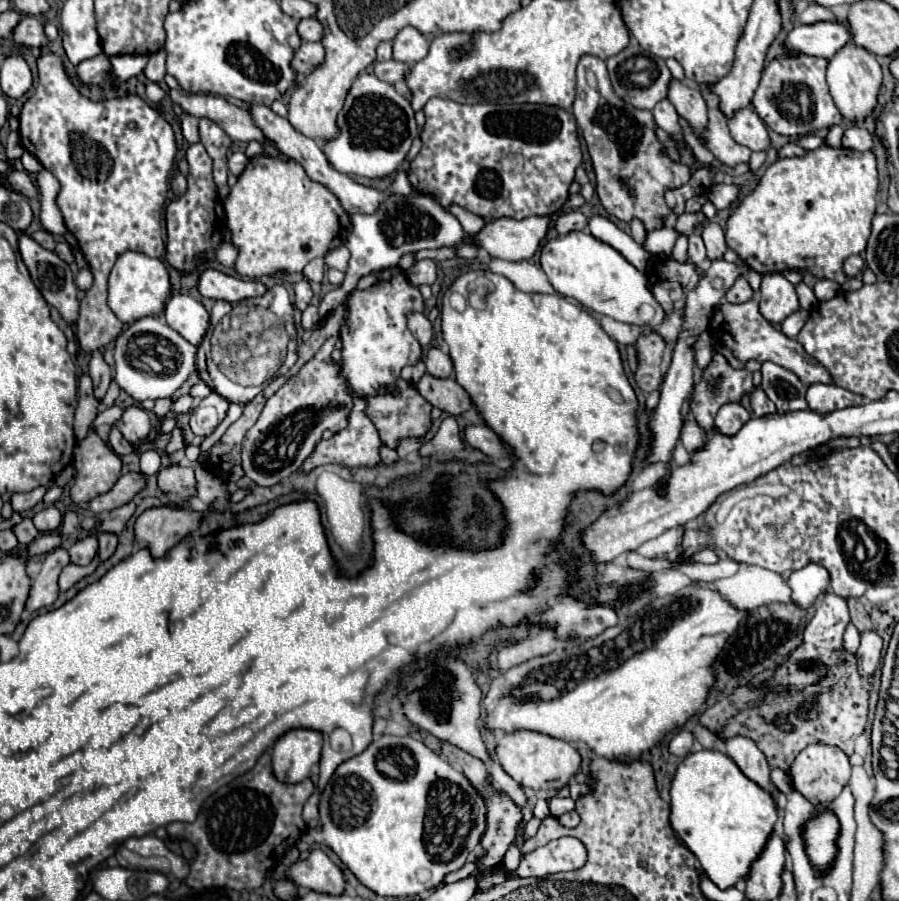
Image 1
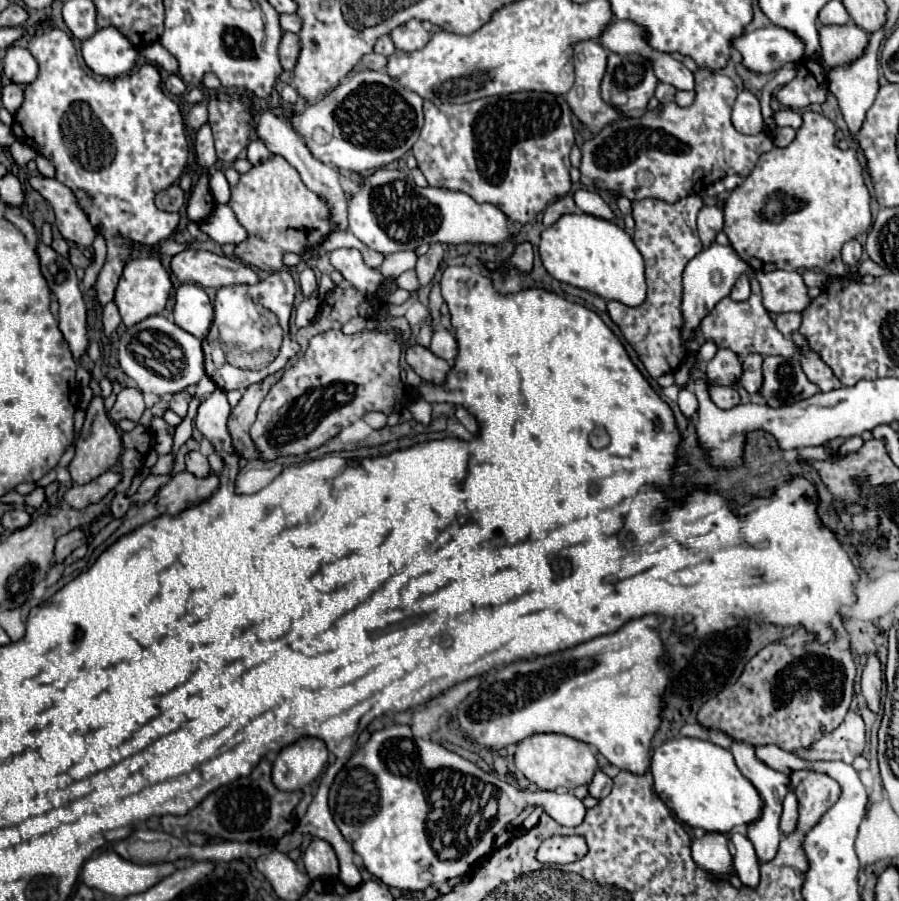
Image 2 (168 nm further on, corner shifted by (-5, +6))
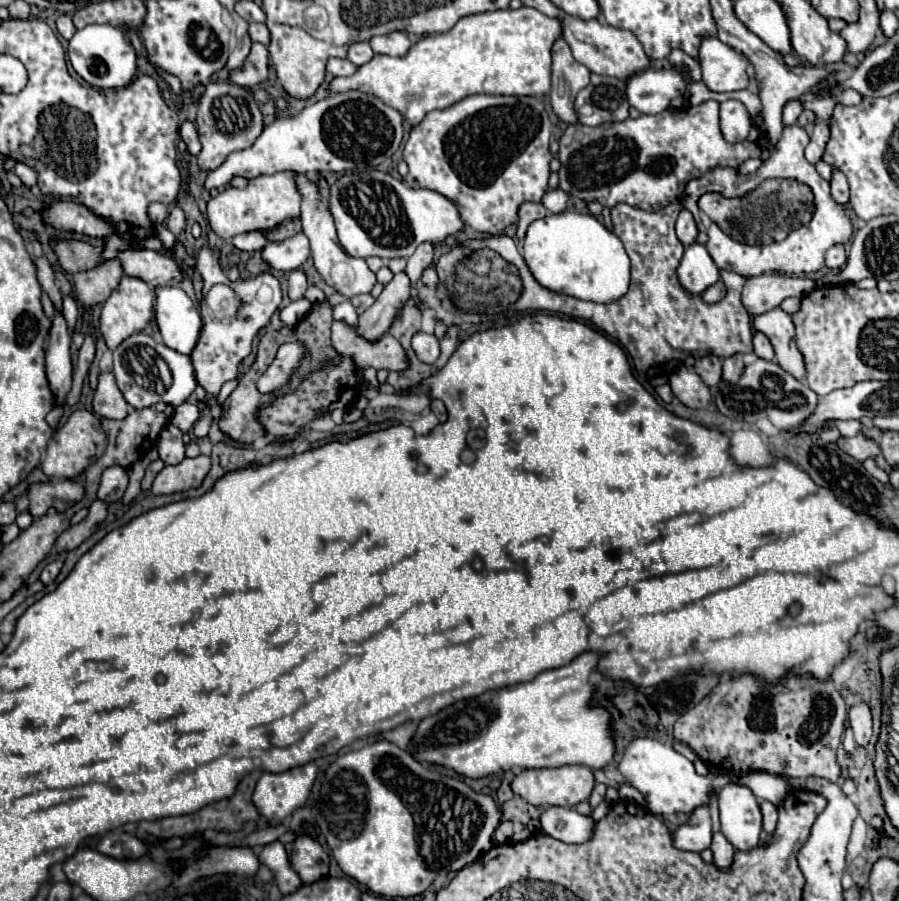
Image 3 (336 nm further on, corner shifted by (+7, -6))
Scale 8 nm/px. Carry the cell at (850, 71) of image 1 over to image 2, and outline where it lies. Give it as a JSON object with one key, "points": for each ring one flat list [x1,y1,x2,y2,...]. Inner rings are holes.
{"points":[[855,24,821,26,819,42,823,66,839,66,839,62,851,62,855,54,863,54,863,46,867,46,867,32]]}

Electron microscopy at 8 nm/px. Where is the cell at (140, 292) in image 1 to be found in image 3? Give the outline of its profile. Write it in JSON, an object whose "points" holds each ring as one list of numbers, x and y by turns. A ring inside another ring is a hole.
{"points":[[135,276,121,278,117,288,105,300,105,306,101,310,101,320,99,320,101,334,111,350,115,350,115,346,119,346,125,338,129,338,135,332,141,332,149,324,149,320,153,318,153,302,155,302,155,290,147,286,147,282]]}

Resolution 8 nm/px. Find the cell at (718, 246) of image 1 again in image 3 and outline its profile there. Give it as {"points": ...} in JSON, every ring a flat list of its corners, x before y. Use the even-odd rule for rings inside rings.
{"points":[[683,208,677,218,677,238,683,242,683,246,691,246,691,242,697,240,697,234,699,234,699,230,693,220,693,214]]}

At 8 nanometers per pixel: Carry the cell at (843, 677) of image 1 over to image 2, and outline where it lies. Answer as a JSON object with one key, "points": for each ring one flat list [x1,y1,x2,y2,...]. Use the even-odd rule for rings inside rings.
{"points":[[847,712,843,724,831,734,823,736,815,746,797,750,803,760,841,760,851,764,865,748,865,724,857,712]]}

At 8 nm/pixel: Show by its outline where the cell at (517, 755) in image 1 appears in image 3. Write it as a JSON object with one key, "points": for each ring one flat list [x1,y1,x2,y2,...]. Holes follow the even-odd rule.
{"points":[[569,764,569,766,559,766,559,768,529,768,523,770,521,774,517,774,511,782,511,790,515,794,519,794,521,798,525,798,529,804,533,806,565,806,565,808,573,808,577,802,583,802,589,798,591,790,593,790,593,772,591,768,583,766,583,764]]}

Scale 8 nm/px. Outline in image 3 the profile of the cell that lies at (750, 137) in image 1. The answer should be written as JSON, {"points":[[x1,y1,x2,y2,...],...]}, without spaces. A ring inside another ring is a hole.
{"points":[[725,100,721,102,721,132,723,138,731,144,743,142,753,128,753,120,739,100]]}

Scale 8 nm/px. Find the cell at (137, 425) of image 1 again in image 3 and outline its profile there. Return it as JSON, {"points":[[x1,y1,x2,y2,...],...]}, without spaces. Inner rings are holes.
{"points":[[109,372,99,376,99,386,93,398,93,412,99,418,109,418,109,420,123,420,129,414,129,404,123,398,119,386,115,384,113,374]]}

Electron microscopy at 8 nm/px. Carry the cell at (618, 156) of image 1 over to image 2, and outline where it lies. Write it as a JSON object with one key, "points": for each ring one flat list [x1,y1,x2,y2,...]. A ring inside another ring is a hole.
{"points":[[581,40,575,44,573,48,573,66,575,66,575,84,567,94,567,102,573,110,573,114,595,134,599,132,603,126,607,126,607,122,613,122,617,118,623,118,623,114,619,114,619,110,615,110,613,106,607,106,601,98,599,98,599,82,605,74,605,64,607,64,607,50,603,50,597,42,593,40]]}

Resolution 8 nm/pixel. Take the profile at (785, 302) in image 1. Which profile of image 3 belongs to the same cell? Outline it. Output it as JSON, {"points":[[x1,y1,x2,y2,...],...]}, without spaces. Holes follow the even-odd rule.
{"points":[[763,274,749,278,743,288,743,306,751,316,765,314,777,308,785,298,797,296,803,298,815,288,815,282,809,278,793,278,785,274]]}

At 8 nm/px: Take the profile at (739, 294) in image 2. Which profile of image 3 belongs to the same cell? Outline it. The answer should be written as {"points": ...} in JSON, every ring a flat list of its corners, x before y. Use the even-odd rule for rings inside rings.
{"points":[[719,280,719,282,715,282,711,288,705,290,703,300,705,300,707,304,715,304,715,302,721,302,721,300,725,298,725,294,727,294,725,284,723,284,723,280]]}

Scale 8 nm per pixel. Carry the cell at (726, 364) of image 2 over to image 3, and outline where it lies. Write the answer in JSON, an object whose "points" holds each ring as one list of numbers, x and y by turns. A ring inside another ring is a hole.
{"points":[[705,356,695,362,695,372,707,386,715,386,721,380,721,360,717,356]]}

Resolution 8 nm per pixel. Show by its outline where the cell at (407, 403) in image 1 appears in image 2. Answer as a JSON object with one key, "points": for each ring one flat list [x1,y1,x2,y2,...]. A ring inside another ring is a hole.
{"points":[[327,330,311,338,307,352,281,376,281,380,269,390,263,398,257,420,251,426,251,438,259,448,259,456,265,460,275,460,279,456,299,456,305,454,329,438,337,436,343,428,363,418,363,414,377,410,383,414,391,414,399,410,401,402,407,396,411,400,411,392,399,382,399,358,401,358,403,342,401,334,395,330,361,330,357,334,343,334,341,330]]}

